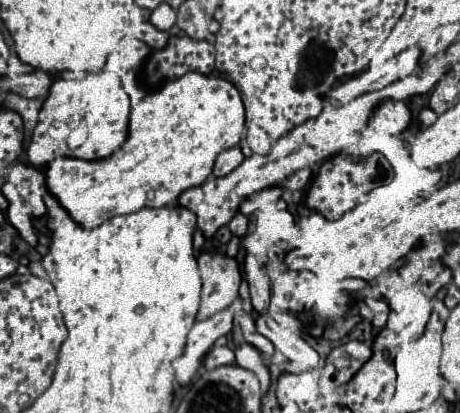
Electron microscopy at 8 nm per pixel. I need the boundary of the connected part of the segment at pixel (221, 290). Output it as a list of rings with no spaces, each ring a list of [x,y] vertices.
[[[202,252],[198,256],[198,268],[202,274],[202,302],[198,320],[204,320],[232,304],[238,296],[242,272],[238,260],[228,258],[228,254],[222,252]]]

